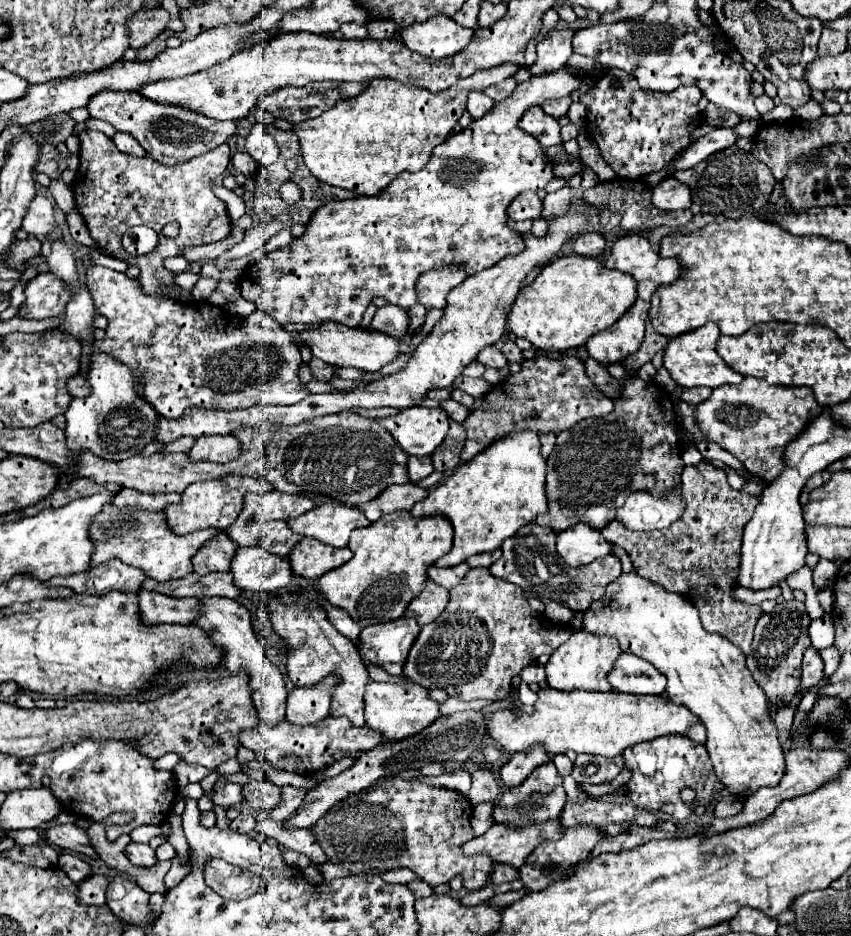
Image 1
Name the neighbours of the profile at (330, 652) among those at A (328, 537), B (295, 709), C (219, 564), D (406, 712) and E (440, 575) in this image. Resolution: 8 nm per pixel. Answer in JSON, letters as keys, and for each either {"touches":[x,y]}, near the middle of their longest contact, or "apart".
{"A":"apart","B":{"touches":[311,687]},"C":"apart","D":{"touches":[363,703]},"E":"apart"}

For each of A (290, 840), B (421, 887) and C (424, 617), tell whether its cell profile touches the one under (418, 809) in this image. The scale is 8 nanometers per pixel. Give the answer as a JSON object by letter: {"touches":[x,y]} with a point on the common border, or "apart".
{"A":{"touches":[318,843]},"B":{"touches":[425,880]},"C":"apart"}

